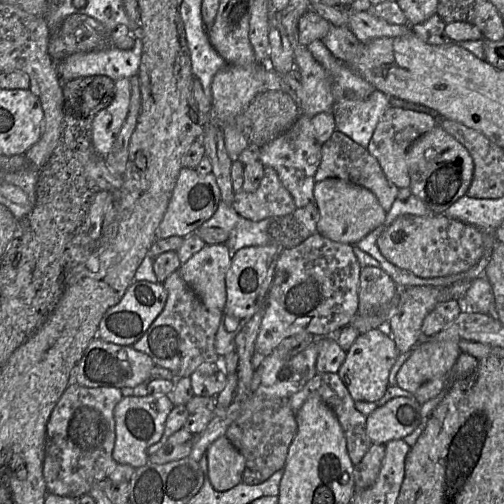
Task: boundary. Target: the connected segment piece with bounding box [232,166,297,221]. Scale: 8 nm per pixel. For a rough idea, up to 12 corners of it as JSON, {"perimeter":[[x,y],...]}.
{"perimeter":[[264,167],[254,192],[235,193],[236,213],[251,221],[297,208],[275,169]]}

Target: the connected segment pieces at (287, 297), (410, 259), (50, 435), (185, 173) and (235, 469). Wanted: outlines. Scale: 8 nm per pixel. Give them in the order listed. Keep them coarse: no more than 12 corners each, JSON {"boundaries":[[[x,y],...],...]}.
{"boundaries":[[[315,233],[277,258],[255,352],[336,335],[358,313],[353,245]],[[447,215],[398,216],[382,255],[421,278],[467,271],[484,233]],[[68,385],[46,428],[48,494],[109,477],[115,387]],[[182,167],[158,238],[187,237],[216,212],[213,173]],[[225,435],[208,447],[216,491],[242,482],[245,459]]]}

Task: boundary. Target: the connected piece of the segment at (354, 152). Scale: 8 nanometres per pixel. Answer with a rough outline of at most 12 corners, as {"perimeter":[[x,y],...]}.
{"perimeter":[[338,130],[322,145],[315,182],[370,190],[386,213],[400,188],[365,147]]}

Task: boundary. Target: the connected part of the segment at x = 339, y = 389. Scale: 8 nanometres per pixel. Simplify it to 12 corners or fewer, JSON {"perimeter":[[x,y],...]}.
{"perimeter":[[317,373],[290,396],[294,415],[311,395],[335,413],[350,460],[372,445],[367,417],[337,373]]}

